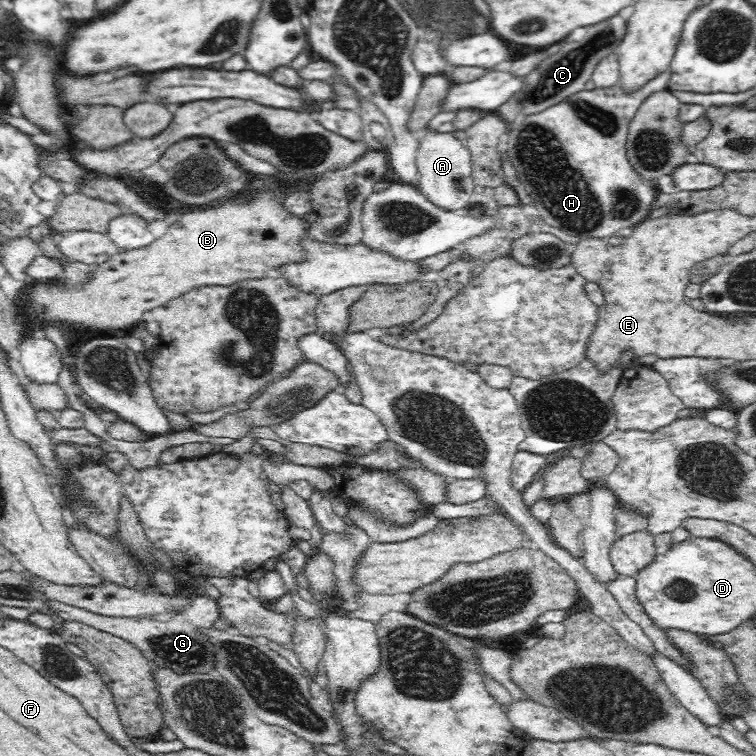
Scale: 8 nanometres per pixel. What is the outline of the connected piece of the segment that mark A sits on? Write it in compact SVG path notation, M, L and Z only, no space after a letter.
M428 132L420 146L417 146L418 158L416 158L417 169L420 177L420 186L417 186L421 194L432 202L435 206L442 207L447 211L466 211L470 208L470 195L474 193L474 186L476 182L472 179L472 156L468 147L464 148L460 140L456 140L451 133L448 134L435 134L434 132Z

